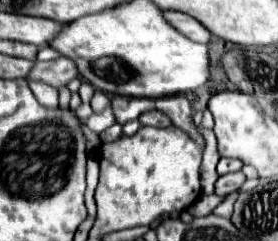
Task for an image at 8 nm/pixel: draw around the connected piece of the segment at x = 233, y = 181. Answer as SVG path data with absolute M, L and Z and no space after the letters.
M231 172L231 174L219 176L219 180L215 182L215 194L217 194L217 196L227 196L227 194L231 194L233 190L241 188L245 180L247 180L247 178L245 178L243 172Z

